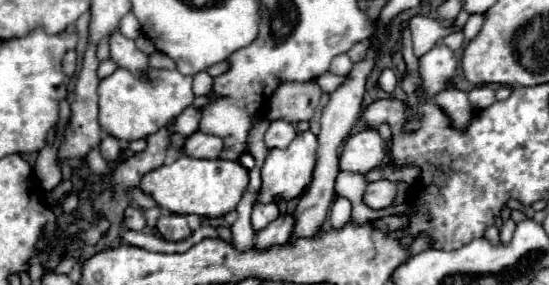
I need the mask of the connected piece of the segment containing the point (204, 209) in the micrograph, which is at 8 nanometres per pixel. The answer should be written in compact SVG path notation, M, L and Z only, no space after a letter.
M180 156L176 162L148 172L142 178L140 190L152 196L158 202L158 206L174 214L222 218L238 206L246 186L248 186L248 170L236 160L222 160L222 158L206 160L206 158Z

